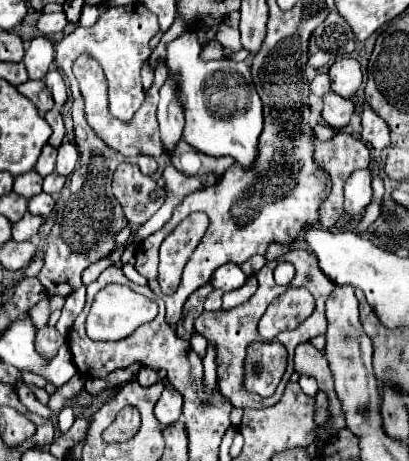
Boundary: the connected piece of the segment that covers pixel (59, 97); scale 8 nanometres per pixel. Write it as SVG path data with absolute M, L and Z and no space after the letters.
M50 70L50 72L46 74L46 86L48 86L48 90L50 90L50 92L52 92L52 96L54 96L54 102L56 102L56 104L54 104L54 108L56 108L56 110L60 110L60 108L64 106L66 98L68 98L62 74L60 74L58 70Z

